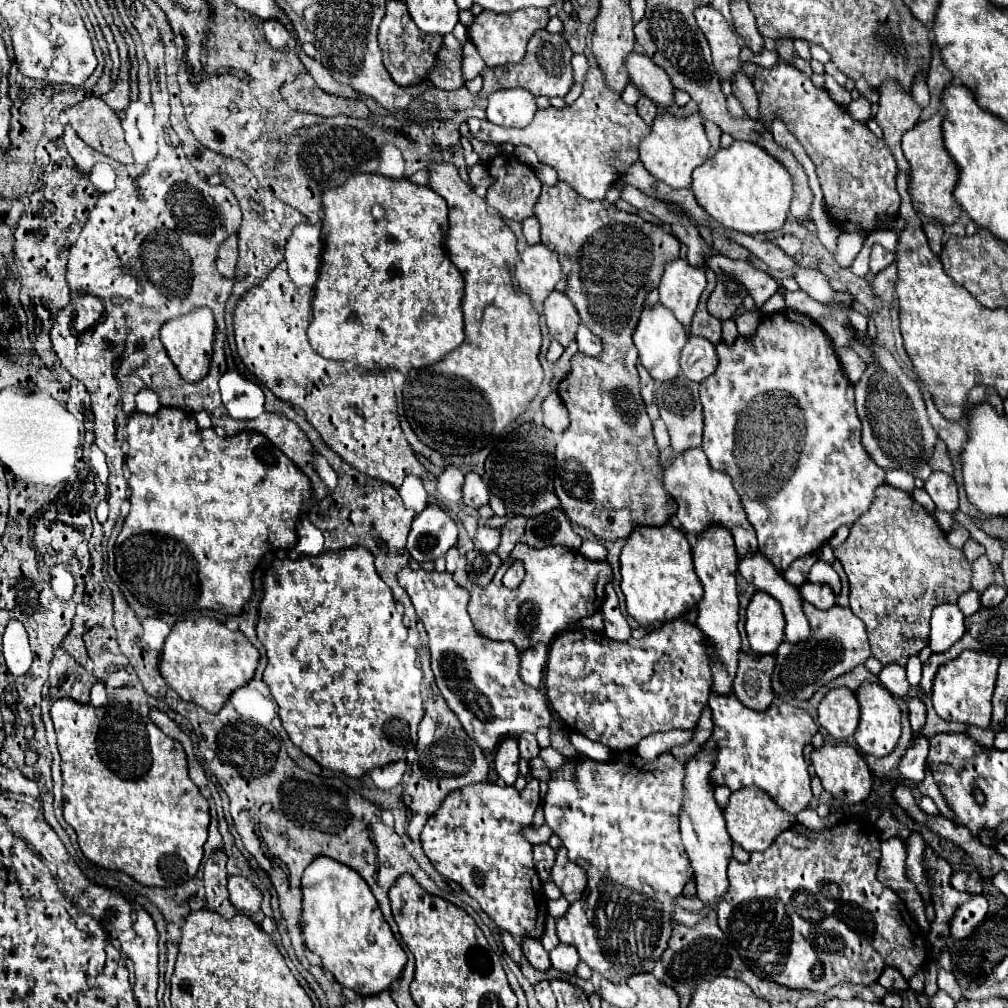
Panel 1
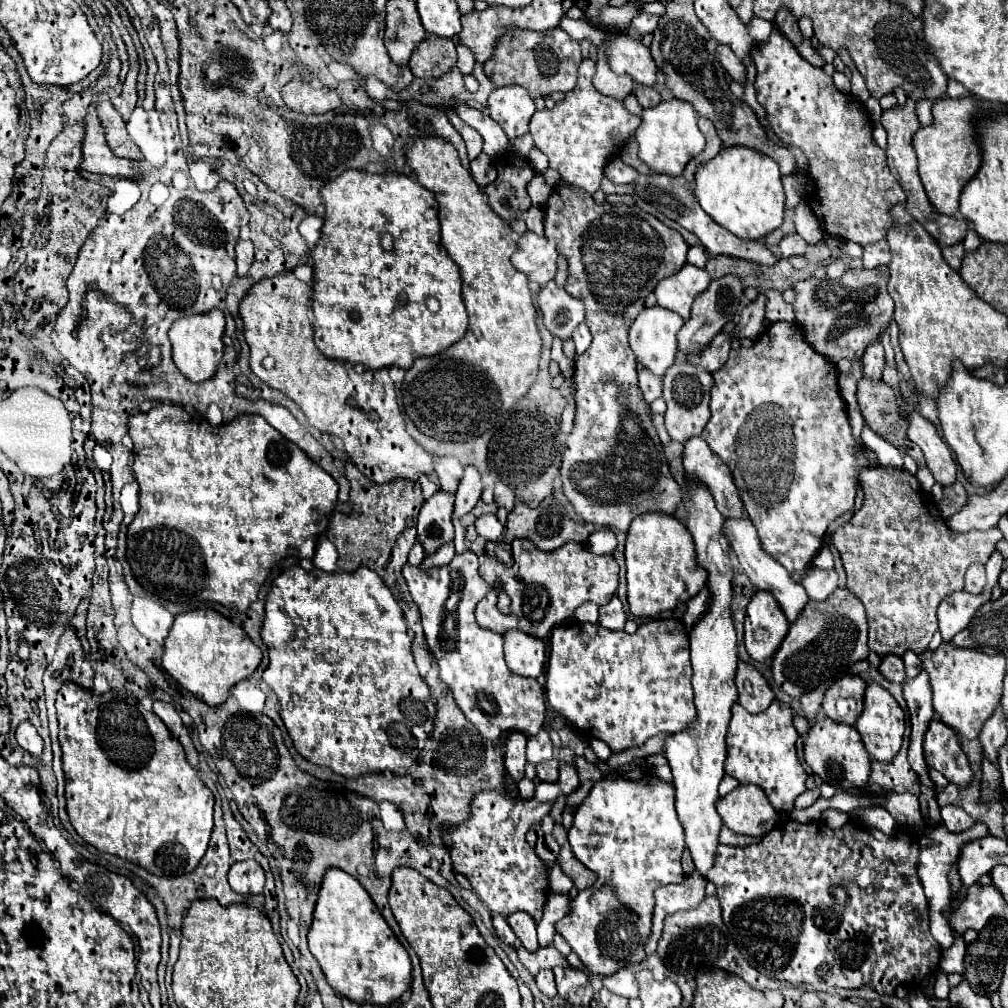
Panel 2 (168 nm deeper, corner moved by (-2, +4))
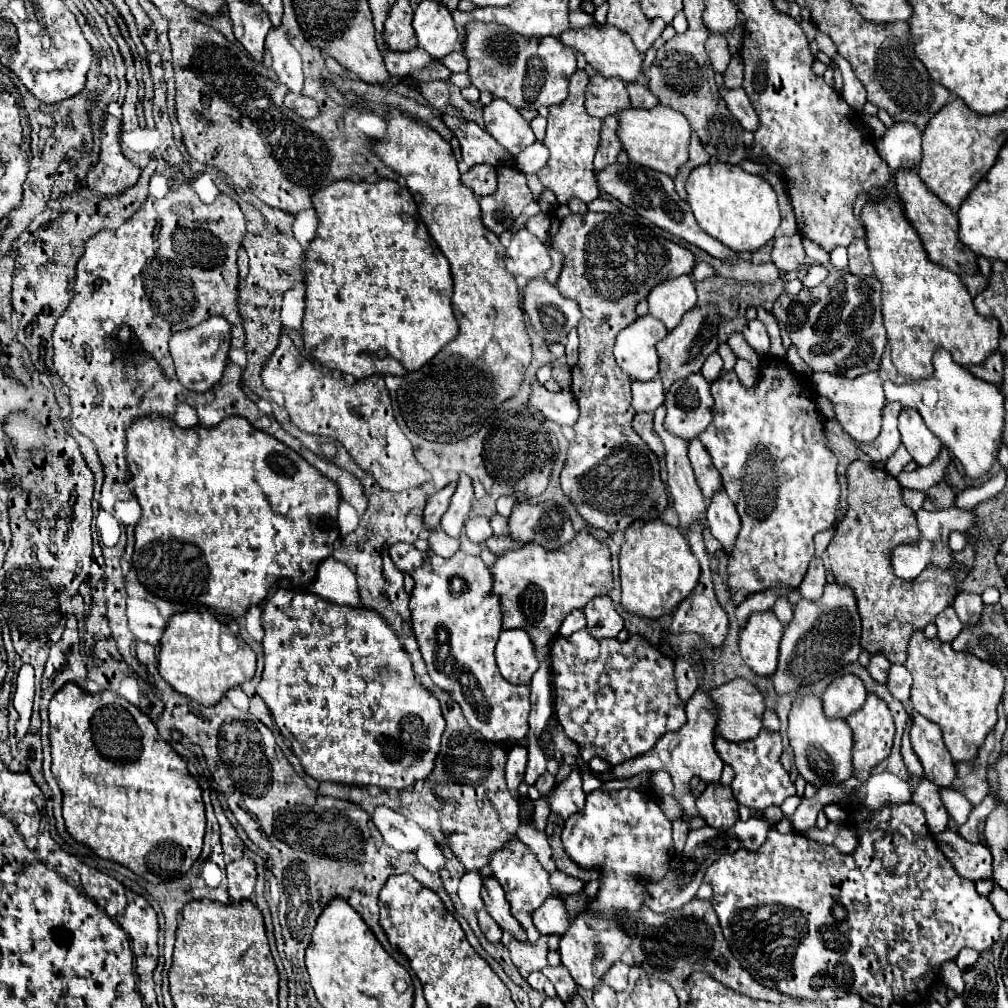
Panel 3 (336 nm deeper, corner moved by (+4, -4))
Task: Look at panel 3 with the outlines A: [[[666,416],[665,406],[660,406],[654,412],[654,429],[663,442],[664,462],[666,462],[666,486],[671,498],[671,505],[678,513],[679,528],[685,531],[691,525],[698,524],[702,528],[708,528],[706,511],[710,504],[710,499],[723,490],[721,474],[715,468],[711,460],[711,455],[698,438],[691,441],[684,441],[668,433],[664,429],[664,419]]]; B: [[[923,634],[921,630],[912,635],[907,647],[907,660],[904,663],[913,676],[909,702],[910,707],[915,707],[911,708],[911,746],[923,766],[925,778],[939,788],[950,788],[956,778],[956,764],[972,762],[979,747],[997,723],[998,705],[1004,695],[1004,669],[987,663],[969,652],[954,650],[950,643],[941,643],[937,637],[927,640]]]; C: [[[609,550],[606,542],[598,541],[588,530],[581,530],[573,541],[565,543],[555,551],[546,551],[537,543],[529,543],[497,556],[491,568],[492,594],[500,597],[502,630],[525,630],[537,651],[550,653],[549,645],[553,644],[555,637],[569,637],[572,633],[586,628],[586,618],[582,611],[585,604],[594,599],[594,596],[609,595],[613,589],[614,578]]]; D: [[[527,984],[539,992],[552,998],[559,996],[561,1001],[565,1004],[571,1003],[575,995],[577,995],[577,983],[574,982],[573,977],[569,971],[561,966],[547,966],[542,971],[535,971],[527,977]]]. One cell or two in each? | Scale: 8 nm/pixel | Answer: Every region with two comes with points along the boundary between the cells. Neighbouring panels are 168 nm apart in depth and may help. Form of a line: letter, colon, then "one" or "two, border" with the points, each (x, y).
A: two, border (688, 442), (688, 461), (702, 495), (708, 501)
B: two, border (913, 712), (918, 711), (940, 729), (941, 740), (949, 756), (956, 763)
C: two, border (582, 609), (574, 609), (562, 621), (557, 631), (558, 635)
D: two, border (541, 972), (548, 978), (557, 995)

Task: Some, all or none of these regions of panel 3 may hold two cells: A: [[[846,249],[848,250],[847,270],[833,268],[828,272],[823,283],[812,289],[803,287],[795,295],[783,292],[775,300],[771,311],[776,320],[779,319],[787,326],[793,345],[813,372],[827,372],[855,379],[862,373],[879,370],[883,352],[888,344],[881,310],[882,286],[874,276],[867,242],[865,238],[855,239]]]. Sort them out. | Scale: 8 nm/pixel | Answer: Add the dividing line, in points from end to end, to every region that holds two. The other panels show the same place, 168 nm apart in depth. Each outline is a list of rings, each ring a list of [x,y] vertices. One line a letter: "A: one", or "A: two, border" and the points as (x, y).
A: two, border (846, 270), (854, 274), (873, 276)

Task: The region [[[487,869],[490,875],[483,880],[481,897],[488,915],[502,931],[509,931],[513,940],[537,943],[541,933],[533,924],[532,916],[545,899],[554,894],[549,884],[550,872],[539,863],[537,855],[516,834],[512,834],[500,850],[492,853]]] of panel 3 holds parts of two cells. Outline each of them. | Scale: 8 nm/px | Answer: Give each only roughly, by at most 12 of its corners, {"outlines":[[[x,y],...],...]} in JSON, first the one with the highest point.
{"outlines":[[[516,834],[487,869],[529,944],[534,911],[554,894],[550,872]],[[493,876],[483,880],[481,897],[488,915],[513,940],[528,942],[514,919],[505,893]]]}

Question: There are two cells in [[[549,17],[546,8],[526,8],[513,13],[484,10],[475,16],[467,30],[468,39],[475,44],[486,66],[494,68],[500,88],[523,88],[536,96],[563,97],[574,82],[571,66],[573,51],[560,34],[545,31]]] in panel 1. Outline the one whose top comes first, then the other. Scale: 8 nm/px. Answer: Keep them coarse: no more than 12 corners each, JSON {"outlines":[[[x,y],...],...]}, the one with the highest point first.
{"outlines":[[[546,8],[484,10],[467,30],[486,66],[521,63]],[[536,31],[521,63],[494,68],[500,88],[565,98],[574,53]]]}

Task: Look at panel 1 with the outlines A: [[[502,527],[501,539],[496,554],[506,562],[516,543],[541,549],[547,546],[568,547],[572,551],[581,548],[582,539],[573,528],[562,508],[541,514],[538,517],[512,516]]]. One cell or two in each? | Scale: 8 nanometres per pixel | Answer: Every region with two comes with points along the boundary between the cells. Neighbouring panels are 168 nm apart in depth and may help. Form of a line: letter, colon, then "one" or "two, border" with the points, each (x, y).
A: one

